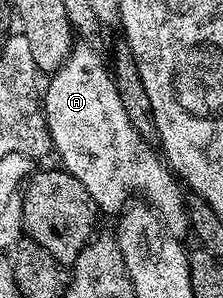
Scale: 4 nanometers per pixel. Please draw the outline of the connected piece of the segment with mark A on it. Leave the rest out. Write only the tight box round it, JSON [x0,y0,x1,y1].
[42,40,188,235]

